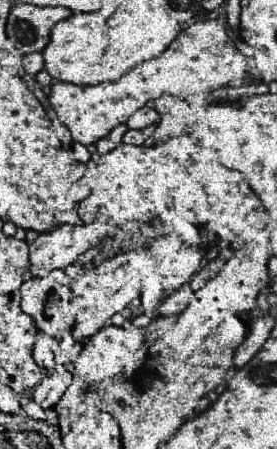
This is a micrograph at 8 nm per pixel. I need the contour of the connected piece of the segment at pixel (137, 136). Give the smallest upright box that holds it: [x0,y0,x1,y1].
[125,129,151,145]

